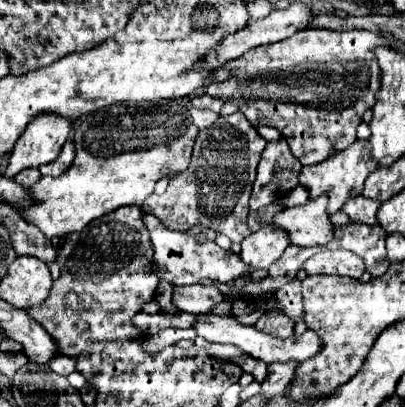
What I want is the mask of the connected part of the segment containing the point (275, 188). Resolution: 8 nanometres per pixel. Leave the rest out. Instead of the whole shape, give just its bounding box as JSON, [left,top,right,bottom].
[251,139,301,209]

